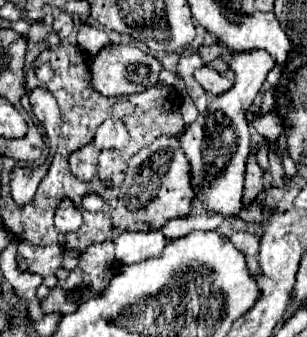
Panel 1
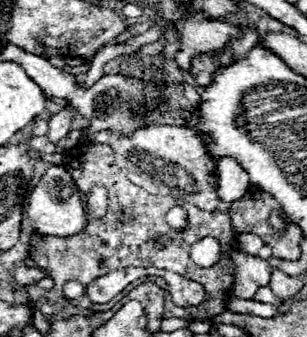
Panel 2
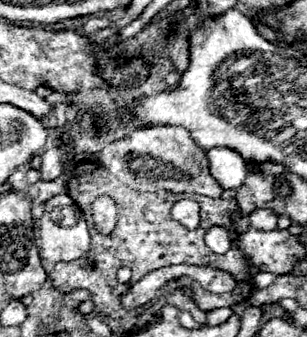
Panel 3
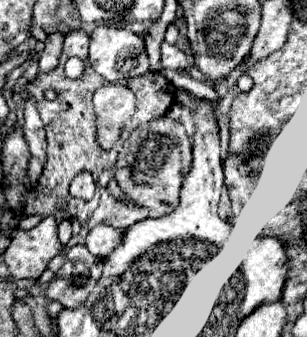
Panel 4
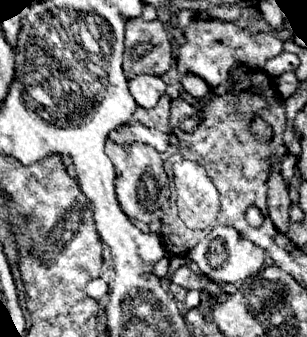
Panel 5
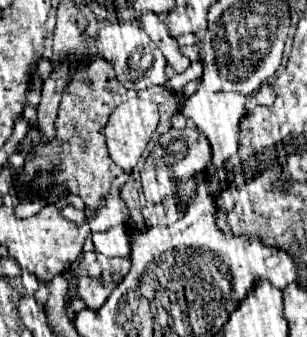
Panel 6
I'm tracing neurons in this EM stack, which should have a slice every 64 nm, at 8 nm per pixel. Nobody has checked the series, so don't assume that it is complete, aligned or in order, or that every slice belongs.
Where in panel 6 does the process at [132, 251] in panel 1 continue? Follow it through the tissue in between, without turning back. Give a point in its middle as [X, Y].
[115, 242]

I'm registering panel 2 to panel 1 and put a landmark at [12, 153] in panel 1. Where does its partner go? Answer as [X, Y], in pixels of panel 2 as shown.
[156, 311]

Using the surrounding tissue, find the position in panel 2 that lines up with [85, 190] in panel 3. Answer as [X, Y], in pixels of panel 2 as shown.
[83, 169]

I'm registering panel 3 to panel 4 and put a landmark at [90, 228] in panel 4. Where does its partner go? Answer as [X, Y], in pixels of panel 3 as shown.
[221, 193]

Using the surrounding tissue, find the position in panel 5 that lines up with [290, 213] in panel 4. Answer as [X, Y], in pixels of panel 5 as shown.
[34, 192]

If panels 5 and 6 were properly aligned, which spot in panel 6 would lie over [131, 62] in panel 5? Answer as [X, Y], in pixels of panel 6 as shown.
[113, 273]

